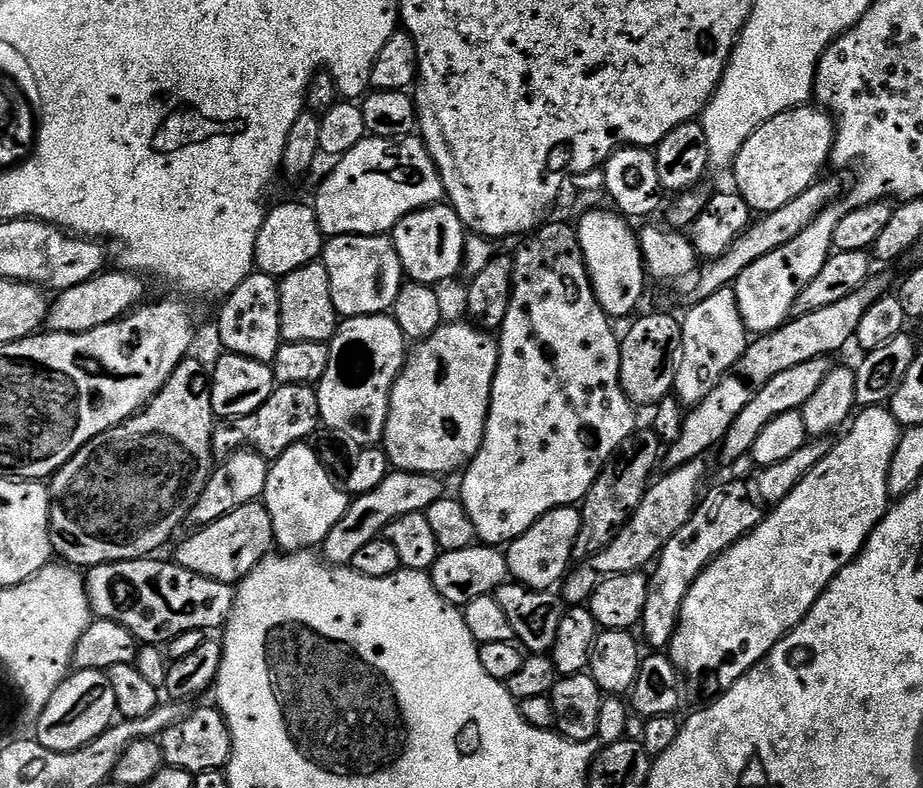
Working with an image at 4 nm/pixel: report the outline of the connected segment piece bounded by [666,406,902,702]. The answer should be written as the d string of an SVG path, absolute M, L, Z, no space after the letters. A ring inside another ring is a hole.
M891 407L860 408L853 415L846 431L839 437L841 440L829 447L826 458L822 458L822 462L818 462L818 466L814 466L814 470L810 470L806 474L806 478L802 478L802 482L798 482L798 486L794 486L794 490L790 490L790 494L782 503L777 504L775 508L769 511L768 515L764 517L764 521L756 529L742 537L734 546L727 548L718 559L709 562L706 570L702 570L702 574L698 576L694 586L690 588L684 599L680 616L676 620L676 629L666 649L666 655L672 661L682 681L682 688L687 699L689 696L692 700L711 702L721 695L722 689L727 690L730 686L734 686L734 682L738 682L738 678L746 675L782 637L793 632L803 622L808 611L814 606L814 602L818 602L818 598L824 593L825 586L863 550L865 540L870 538L874 526L878 526L878 522L890 507L890 497L888 495L890 458L894 458L894 450L898 450L901 431L900 423L894 418Z

